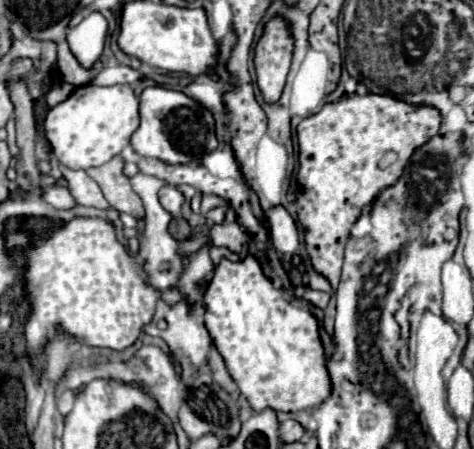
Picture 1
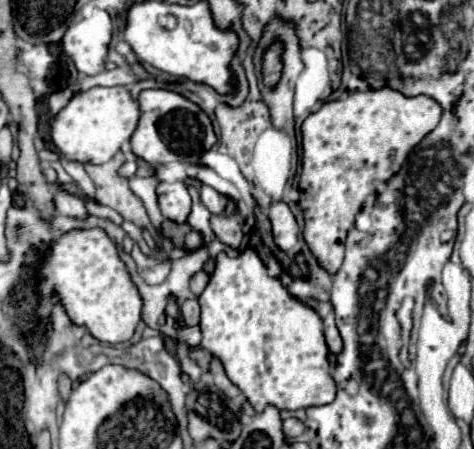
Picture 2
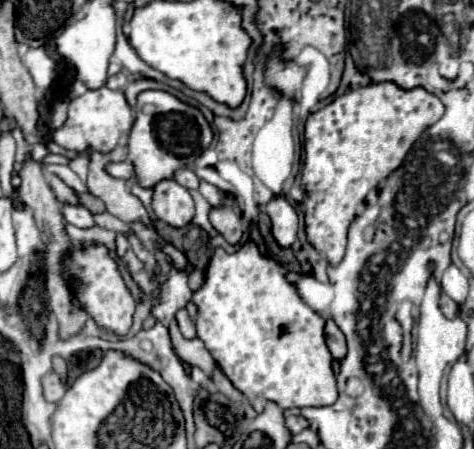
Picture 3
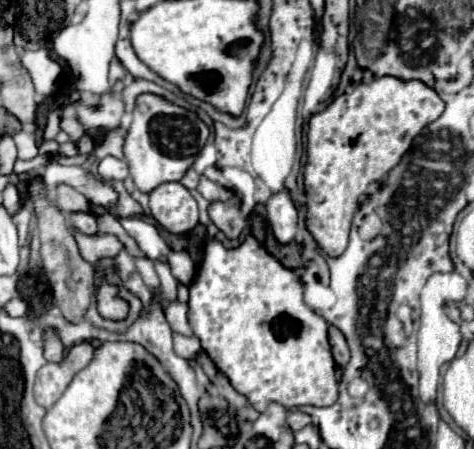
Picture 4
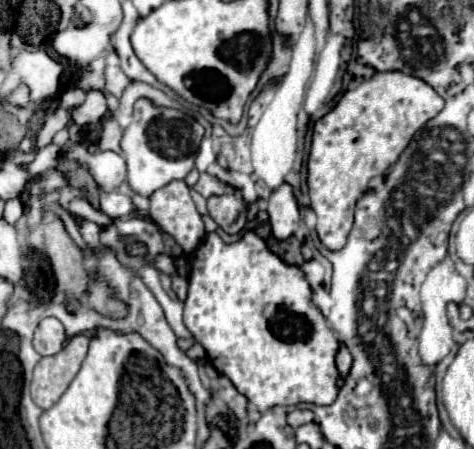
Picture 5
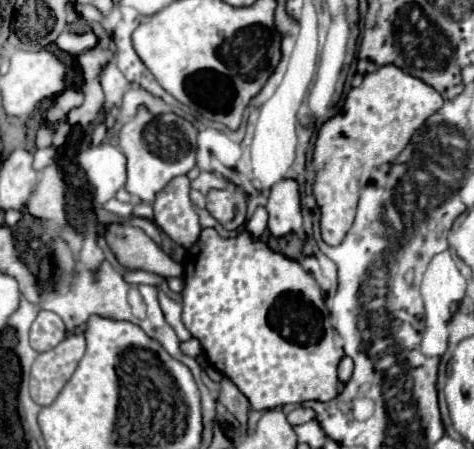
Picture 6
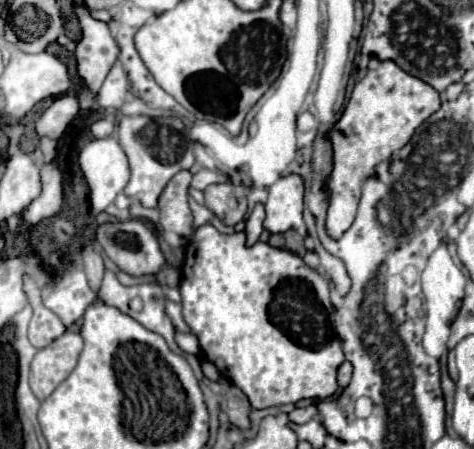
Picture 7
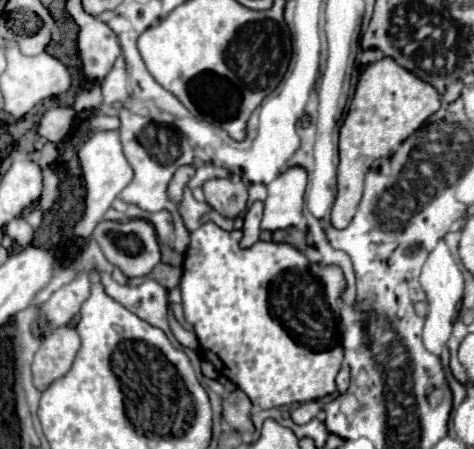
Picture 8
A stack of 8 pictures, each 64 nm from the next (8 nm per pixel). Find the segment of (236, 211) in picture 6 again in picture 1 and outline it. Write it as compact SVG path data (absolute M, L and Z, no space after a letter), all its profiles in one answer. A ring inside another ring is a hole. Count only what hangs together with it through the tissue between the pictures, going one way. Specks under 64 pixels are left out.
M222 222L222 224L214 224L210 228L210 238L212 238L214 246L226 246L232 252L240 252L244 242L248 240L248 234L236 222L232 222L232 224Z

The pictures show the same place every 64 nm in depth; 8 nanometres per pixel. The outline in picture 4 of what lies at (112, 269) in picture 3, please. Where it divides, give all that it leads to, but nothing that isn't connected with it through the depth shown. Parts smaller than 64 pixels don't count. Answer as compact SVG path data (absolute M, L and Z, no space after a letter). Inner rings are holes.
M106 282L96 292L96 302L98 302L98 310L104 318L118 320L118 318L124 318L128 314L128 304L118 298L118 288L114 288Z

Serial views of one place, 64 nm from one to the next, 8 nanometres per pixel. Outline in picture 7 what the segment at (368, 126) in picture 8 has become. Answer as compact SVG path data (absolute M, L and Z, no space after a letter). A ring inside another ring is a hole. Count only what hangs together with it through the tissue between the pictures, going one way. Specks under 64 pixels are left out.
M384 60L376 70L368 70L368 74L354 86L342 118L330 132L334 144L334 170L326 182L326 190L330 192L326 228L332 238L340 238L354 222L362 184L372 176L374 166L388 160L394 150L402 148L412 138L414 130L438 108L438 92L420 78L404 72L392 60Z

